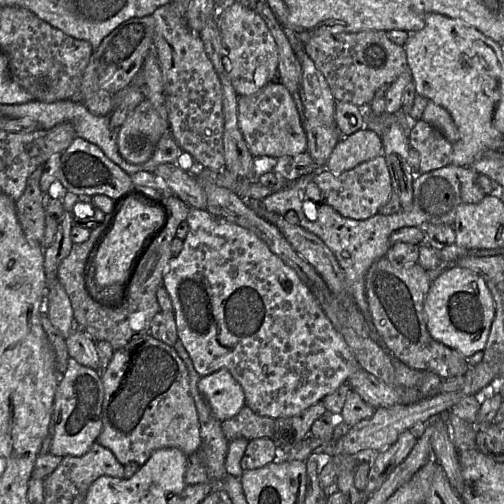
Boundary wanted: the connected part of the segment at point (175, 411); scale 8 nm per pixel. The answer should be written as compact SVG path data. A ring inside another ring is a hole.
M138 333L122 348L114 351L104 370L100 370L103 385L102 429L96 442L109 449L123 466L135 462L142 466L152 453L163 448L177 448L187 456L202 445L200 422L190 394L188 369L174 347L155 339L150 333Z

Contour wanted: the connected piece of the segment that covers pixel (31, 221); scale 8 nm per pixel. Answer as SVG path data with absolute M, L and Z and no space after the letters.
M43 165L28 177L25 190L15 202L16 216L28 241L40 242L45 233L44 192L40 188Z

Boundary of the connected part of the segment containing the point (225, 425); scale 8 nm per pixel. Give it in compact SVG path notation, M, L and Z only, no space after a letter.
M244 406L234 417L222 422L222 430L229 442L245 438L249 441L274 436L276 419L260 416Z

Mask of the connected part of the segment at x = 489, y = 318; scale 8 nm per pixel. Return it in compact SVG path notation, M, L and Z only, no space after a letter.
M456 264L449 265L430 285L424 301L426 326L437 342L458 351L466 359L485 349L491 325L495 317L495 305L485 281L469 269Z

